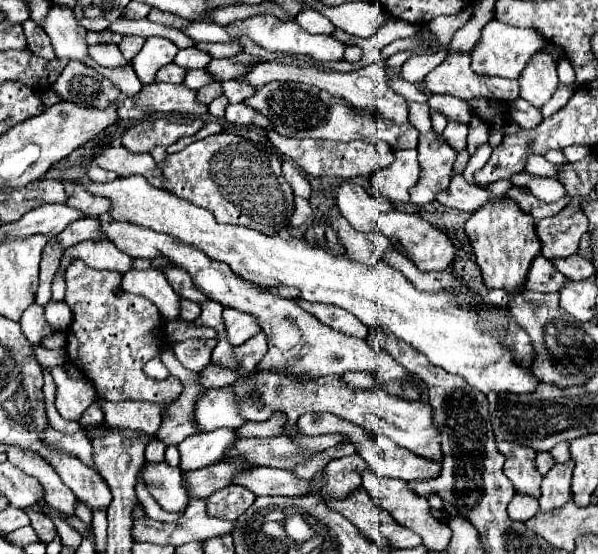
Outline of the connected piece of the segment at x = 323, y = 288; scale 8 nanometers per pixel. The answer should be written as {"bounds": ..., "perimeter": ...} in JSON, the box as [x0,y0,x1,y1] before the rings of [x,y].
{"bounds":[83,177,539,393],"perimeter":[[[119,177],[111,183],[93,183],[85,179],[83,183],[91,193],[113,201],[111,217],[115,217],[115,221],[129,221],[139,227],[167,233],[177,241],[187,241],[197,249],[203,249],[207,257],[231,265],[235,273],[241,273],[241,277],[247,277],[247,281],[255,281],[261,287],[295,287],[301,293],[299,299],[337,305],[353,313],[369,329],[387,329],[391,335],[423,353],[433,365],[447,373],[461,375],[471,387],[481,389],[483,393],[533,393],[539,383],[535,375],[513,363],[511,353],[505,353],[499,341],[481,331],[483,321],[503,325],[509,311],[493,307],[479,297],[469,299],[469,295],[423,293],[383,261],[375,267],[367,267],[349,257],[339,257],[321,247],[313,247],[301,237],[285,239],[281,235],[263,235],[261,231],[241,225],[217,223],[215,215],[205,207],[197,207],[165,189],[157,189],[149,185],[145,177]]]}

